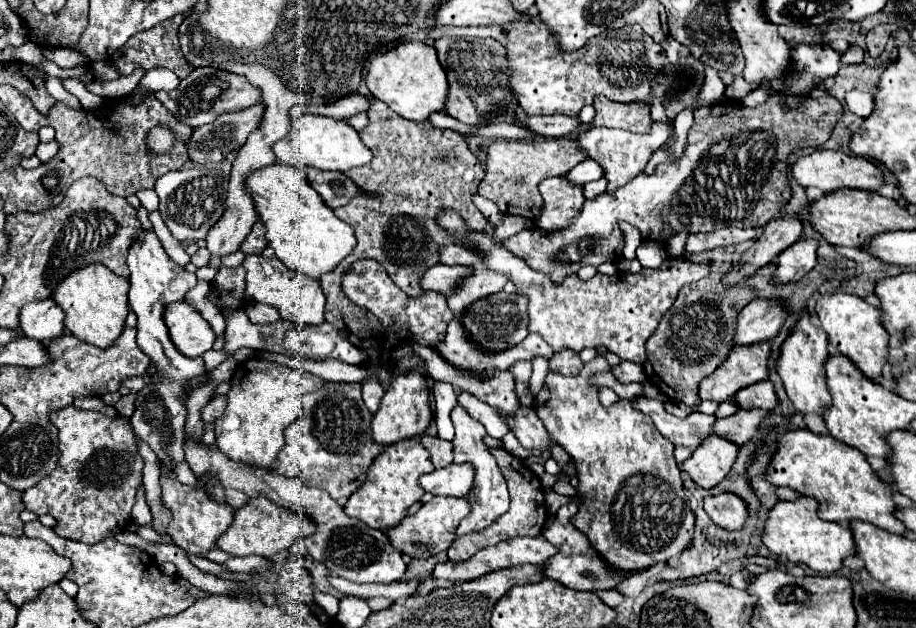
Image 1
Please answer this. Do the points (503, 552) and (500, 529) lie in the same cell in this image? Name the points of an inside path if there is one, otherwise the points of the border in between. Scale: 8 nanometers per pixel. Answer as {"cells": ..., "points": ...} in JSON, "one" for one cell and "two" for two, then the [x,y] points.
{"cells":"two","points":[[446,558],[455,562],[468,561],[468,559],[471,559],[482,549],[497,545],[512,537],[535,537],[541,534]]}

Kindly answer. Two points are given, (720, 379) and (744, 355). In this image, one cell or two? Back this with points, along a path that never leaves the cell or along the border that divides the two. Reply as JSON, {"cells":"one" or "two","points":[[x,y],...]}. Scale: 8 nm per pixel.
{"cells":"one","points":[[734,361]]}

